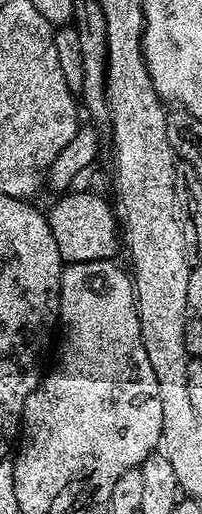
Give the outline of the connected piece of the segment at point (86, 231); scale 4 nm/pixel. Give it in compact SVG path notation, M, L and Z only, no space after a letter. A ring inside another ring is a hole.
M67 191L57 198L51 209L48 209L48 220L52 227L52 239L60 247L63 262L72 261L108 261L120 249L120 225L116 213L97 191Z

